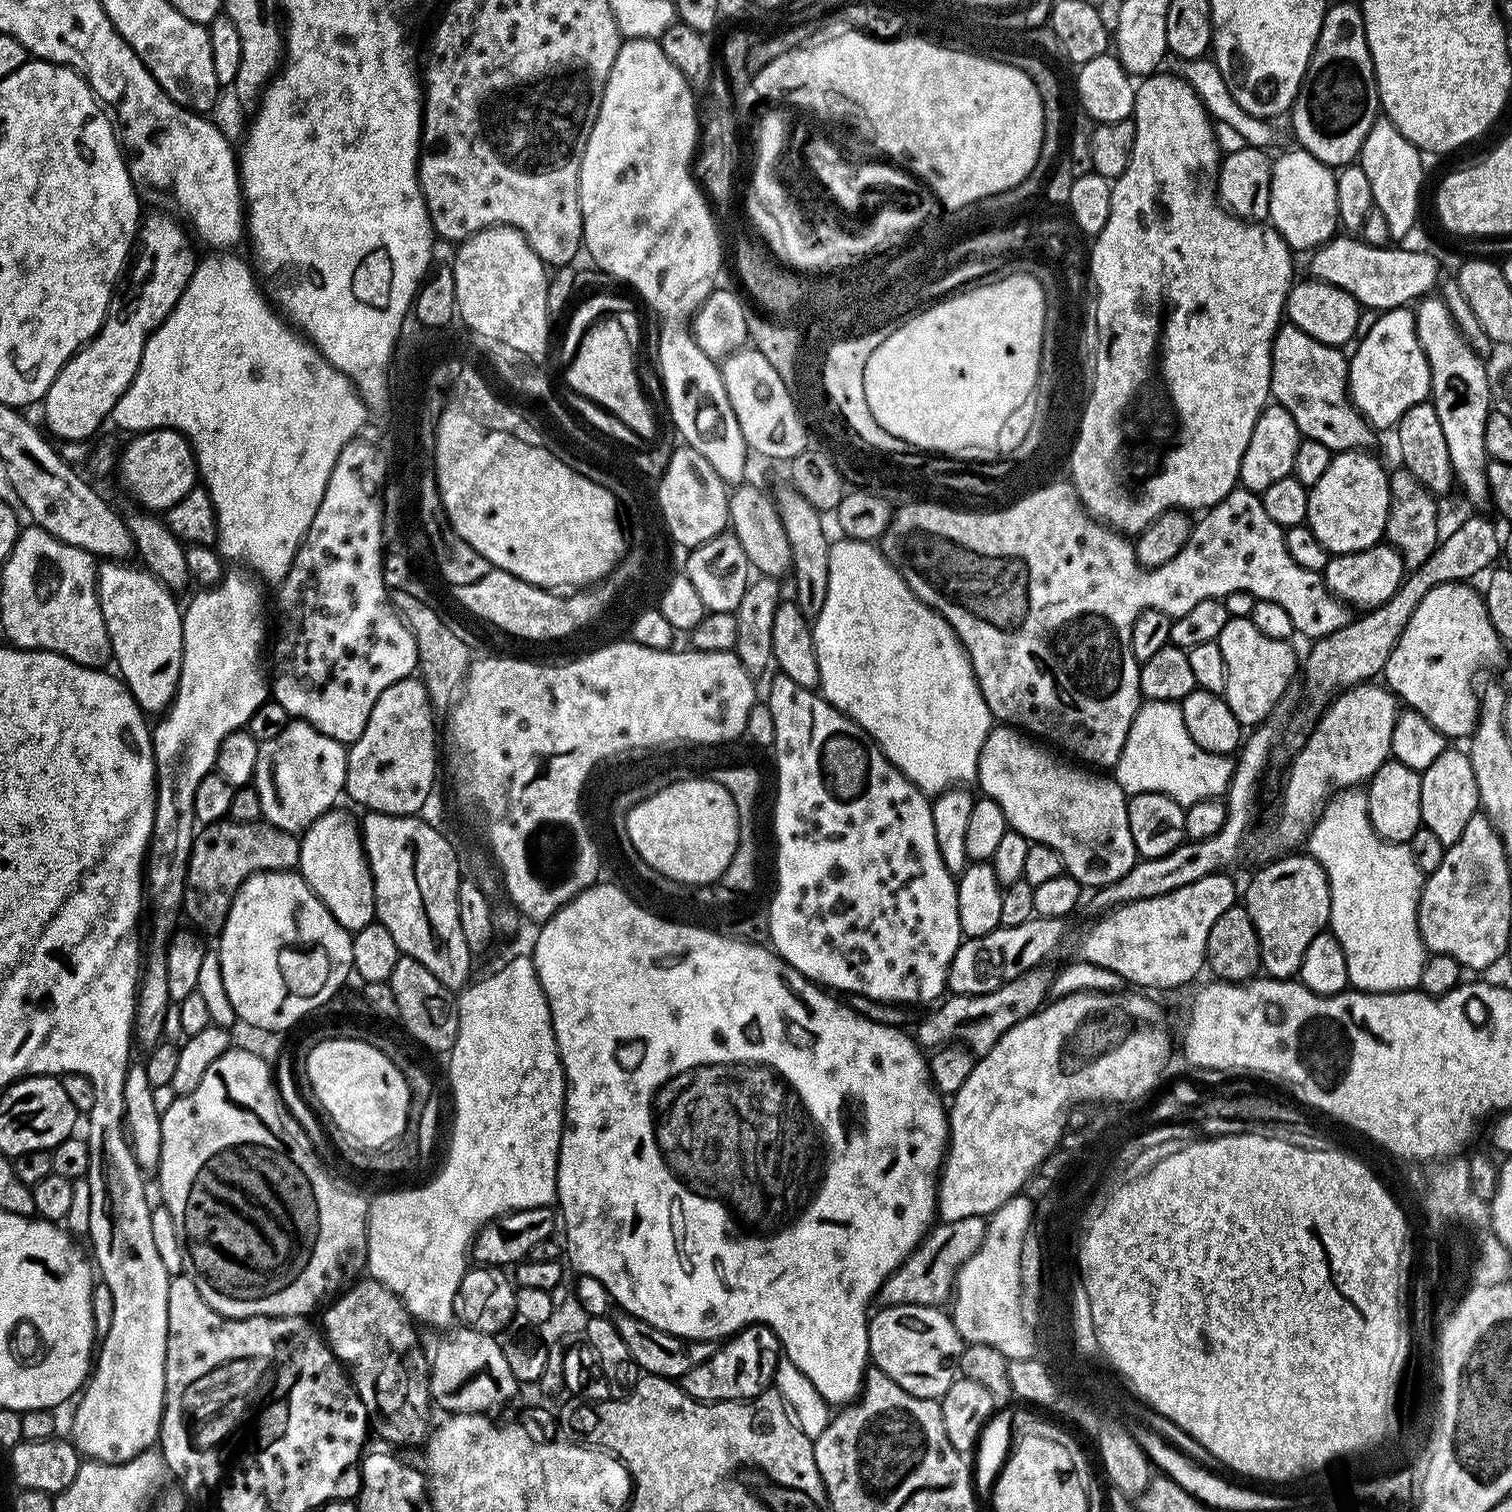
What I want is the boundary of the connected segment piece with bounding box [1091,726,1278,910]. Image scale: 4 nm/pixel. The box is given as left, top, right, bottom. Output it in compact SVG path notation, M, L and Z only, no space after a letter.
M1257 727L1253 731L1256 733L1249 740L1247 737L1243 741L1235 757L1232 781L1226 793L1226 822L1222 830L1205 840L1188 840L1179 844L1174 850L1170 850L1170 854L1162 854L1162 858L1137 859L1136 865L1126 874L1122 874L1122 878L1091 893L1094 907L1111 910L1121 904L1170 894L1170 890L1190 886L1190 882L1198 882L1198 878L1217 875L1221 871L1220 864L1238 863L1259 842L1259 834L1252 832L1252 827L1256 824L1256 783L1259 782L1264 767L1269 767L1270 753L1278 736L1278 732L1268 727Z

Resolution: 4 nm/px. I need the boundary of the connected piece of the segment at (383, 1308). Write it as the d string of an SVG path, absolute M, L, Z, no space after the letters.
M360 1278L347 1285L322 1315L322 1335L362 1398L375 1435L392 1444L416 1444L424 1435L425 1439L430 1432L428 1415L434 1412L428 1389L430 1360L424 1357L417 1325L402 1301L377 1280Z

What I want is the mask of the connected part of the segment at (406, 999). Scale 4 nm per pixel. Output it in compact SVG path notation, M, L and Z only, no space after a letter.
M401 955L387 982L394 990L394 1002L398 1002L398 1020L399 1023L404 1023L405 1030L422 1047L429 1048L432 1052L441 1052L441 1054L451 1052L458 1034L458 1010L456 1009L457 997L450 989L442 986L442 982L438 982L438 978L434 978L434 974L430 974L430 970L426 970L426 966L422 966L422 962L405 955Z

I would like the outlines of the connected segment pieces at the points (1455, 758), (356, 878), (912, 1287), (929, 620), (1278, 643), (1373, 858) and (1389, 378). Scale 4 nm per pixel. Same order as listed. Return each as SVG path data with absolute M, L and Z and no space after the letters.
M1452 746L1445 747L1442 754L1438 754L1438 758L1434 758L1434 762L1430 762L1430 766L1425 772L1420 773L1420 781L1422 782L1422 825L1429 828L1438 842L1444 845L1458 842L1458 838L1462 838L1462 834L1466 830L1466 822L1470 822L1470 818L1474 818L1478 814L1480 808L1480 799L1478 798L1478 782L1474 782L1474 766L1470 766L1470 758L1467 751L1460 752Z
M324 812L305 828L300 836L299 875L312 888L312 893L334 914L334 918L350 934L363 930L373 923L376 899L372 885L372 871L364 856L364 841L360 824L352 821L344 812Z
M985 1217L962 1218L940 1222L886 1278L878 1293L881 1305L917 1304L922 1307L944 1306L952 1299L956 1271L980 1249L988 1229Z
M840 538L829 550L829 588L826 590L826 600L812 624L812 637L818 658L818 674L820 675L819 691L825 700L847 714L855 724L862 726L872 735L876 745L886 754L886 758L900 771L910 783L916 785L925 794L939 794L960 785L968 786L976 780L978 758L982 746L988 737L988 731L994 727L994 717L986 706L986 698L982 698L982 690L976 681L976 675L960 639L954 634L951 626L941 618L930 606L926 606L912 593L910 586L898 574L898 570L890 563L875 543L867 540L850 540Z
M1233 616L1222 626L1218 641L1220 656L1224 659L1224 701L1234 710L1234 718L1242 726L1260 726L1284 696L1292 675L1298 672L1298 656L1287 640L1266 638L1247 616Z
M1355 787L1335 793L1322 810L1320 817L1316 819L1316 825L1312 828L1312 832L1306 841L1306 852L1307 855L1319 862L1328 879L1330 886L1330 931L1332 935L1338 938L1338 942L1342 942L1342 950L1346 954L1349 985L1361 992L1406 992L1415 989L1422 978L1426 959L1424 939L1420 936L1420 890L1424 886L1425 877L1418 870L1407 844L1389 844L1388 841L1382 840L1374 830L1374 826L1368 817L1367 791Z
M1411 307L1392 308L1381 312L1378 322L1374 322L1370 334L1355 345L1356 353L1351 353L1348 362L1348 399L1352 407L1372 425L1373 429L1391 429L1410 410L1410 406L1425 403L1432 395L1432 375L1426 354L1418 342L1416 333L1416 313Z

